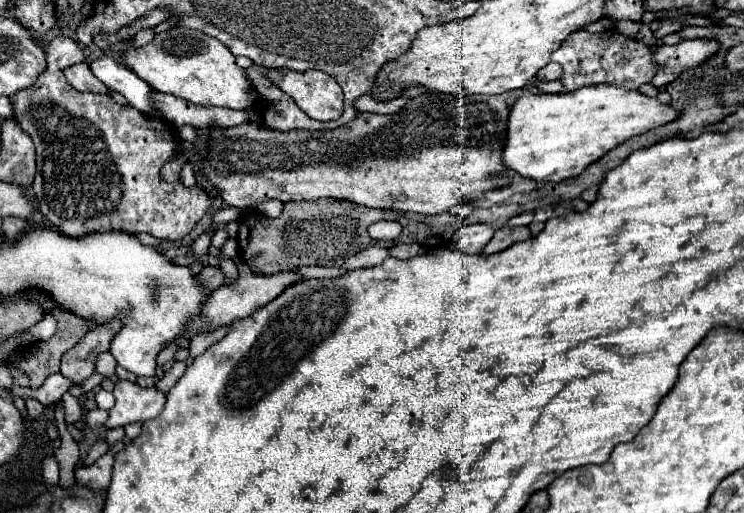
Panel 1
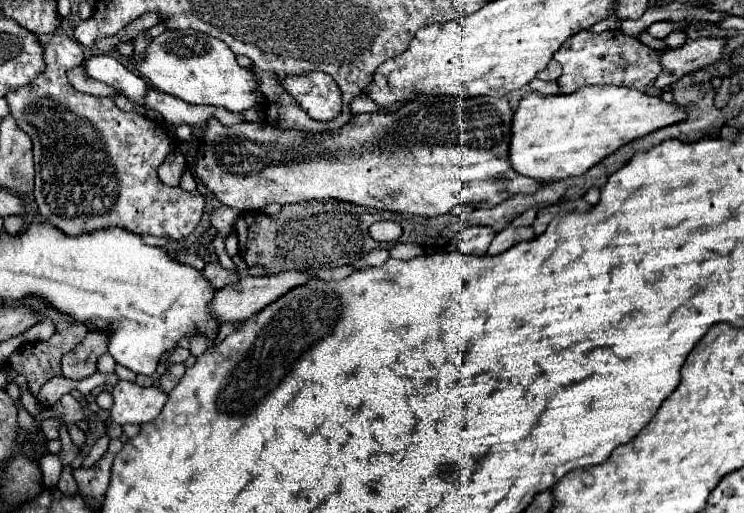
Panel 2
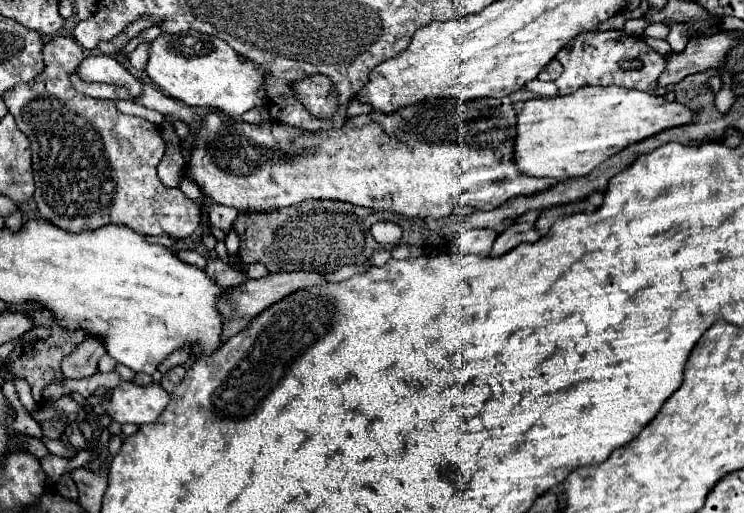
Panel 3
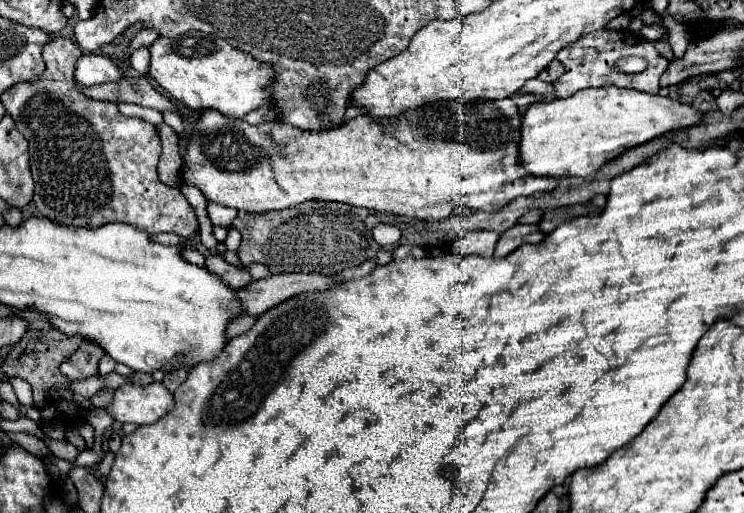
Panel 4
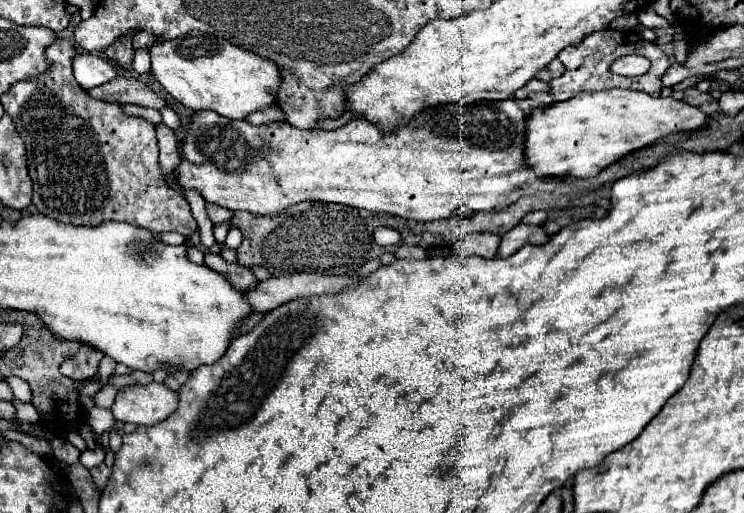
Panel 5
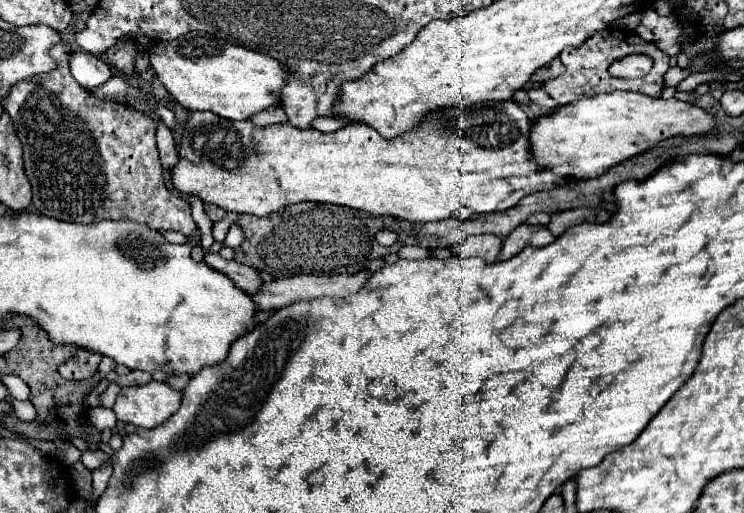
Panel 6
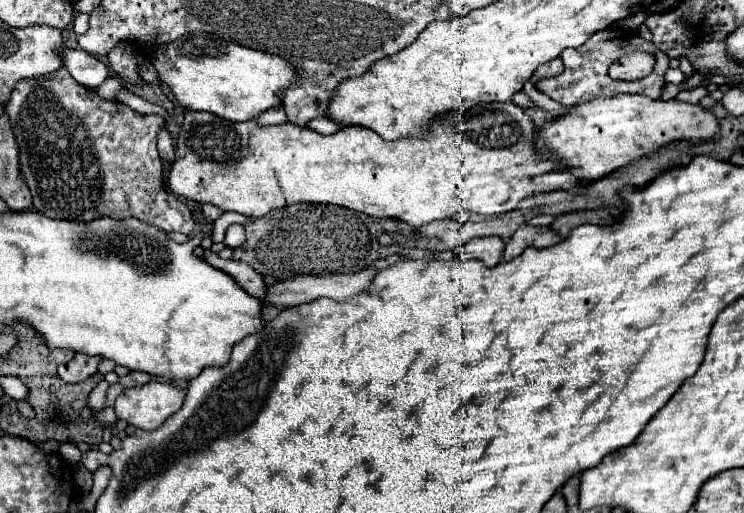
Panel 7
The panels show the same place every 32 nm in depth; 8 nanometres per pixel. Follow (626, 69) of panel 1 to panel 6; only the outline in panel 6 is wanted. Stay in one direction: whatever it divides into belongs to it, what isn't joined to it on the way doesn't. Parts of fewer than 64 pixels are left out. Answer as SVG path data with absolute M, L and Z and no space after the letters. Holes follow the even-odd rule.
M606 28L590 36L580 48L564 48L560 54L560 60L566 66L566 72L554 80L546 80L542 88L558 102L558 104L570 104L572 100L580 100L580 96L596 96L604 92L616 92L616 90L628 90L628 92L642 92L646 96L658 98L664 88L664 72L668 70L668 56L656 48L654 42L642 40L634 30L618 30L618 28ZM642 52L652 56L654 68L648 76L636 78L636 80L624 80L624 78L612 78L608 74L608 66L626 54Z

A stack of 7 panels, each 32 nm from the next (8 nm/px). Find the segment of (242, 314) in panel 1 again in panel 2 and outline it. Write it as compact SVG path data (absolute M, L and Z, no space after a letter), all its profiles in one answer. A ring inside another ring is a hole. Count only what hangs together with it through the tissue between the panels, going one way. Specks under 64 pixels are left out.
M234 256L232 260L236 262L236 270L240 272L240 282L218 290L214 300L212 300L212 312L220 320L220 324L224 324L224 322L242 322L242 320L254 316L256 312L260 312L262 308L266 308L268 304L276 302L276 298L280 298L284 292L288 292L292 288L298 288L298 286L304 286L304 284L310 284L312 280L318 280L316 276L310 276L308 272L280 272L276 276L254 278L254 276L248 274L248 266L244 266L240 256Z

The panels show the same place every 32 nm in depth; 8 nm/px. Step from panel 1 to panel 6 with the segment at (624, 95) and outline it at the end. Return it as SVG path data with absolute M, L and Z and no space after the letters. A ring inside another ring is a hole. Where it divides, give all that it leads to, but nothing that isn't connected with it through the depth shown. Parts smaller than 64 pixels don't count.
M612 92L612 94L598 94L592 98L580 98L568 106L558 108L550 116L538 118L530 134L530 144L532 144L534 160L544 168L548 168L548 172L566 174L576 180L588 180L588 178L598 178L610 168L656 148L662 140L668 140L674 136L708 136L714 132L716 132L714 116L704 112L696 104L682 102L676 98L670 98L670 100L650 98L640 92Z

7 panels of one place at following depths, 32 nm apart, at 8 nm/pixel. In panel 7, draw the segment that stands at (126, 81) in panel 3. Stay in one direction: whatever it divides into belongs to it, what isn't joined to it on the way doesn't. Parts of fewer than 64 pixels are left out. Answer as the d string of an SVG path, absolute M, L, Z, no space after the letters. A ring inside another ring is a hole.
M62 48L60 58L64 68L72 74L72 78L86 88L96 88L108 78L108 68L104 66L104 62L100 62L84 50Z

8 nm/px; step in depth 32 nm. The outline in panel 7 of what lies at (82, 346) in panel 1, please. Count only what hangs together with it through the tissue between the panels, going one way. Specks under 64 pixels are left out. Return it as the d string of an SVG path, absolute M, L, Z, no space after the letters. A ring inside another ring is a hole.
M76 354L68 364L58 366L58 374L64 382L78 384L78 382L84 382L86 378L90 378L92 374L96 374L100 360L102 360L100 356L88 358L86 354Z

